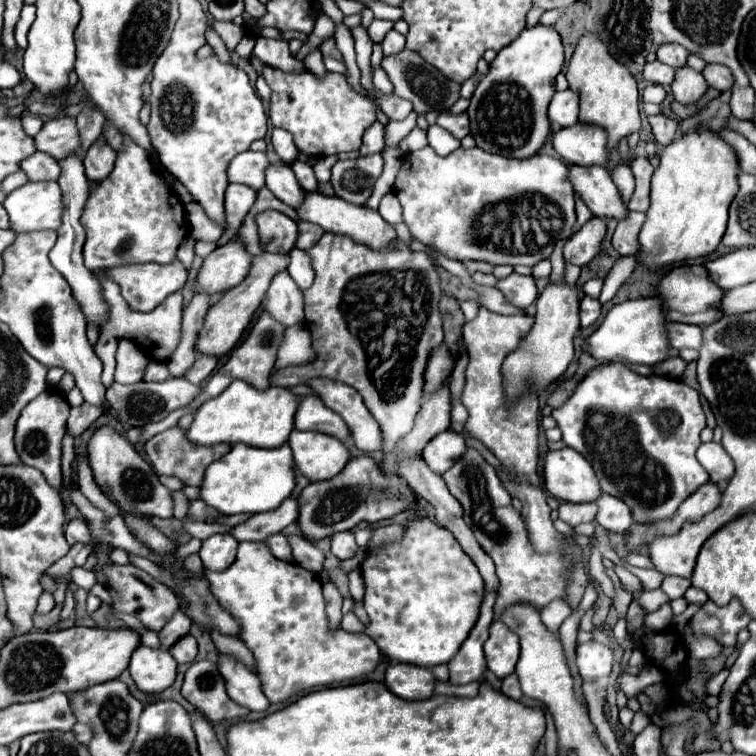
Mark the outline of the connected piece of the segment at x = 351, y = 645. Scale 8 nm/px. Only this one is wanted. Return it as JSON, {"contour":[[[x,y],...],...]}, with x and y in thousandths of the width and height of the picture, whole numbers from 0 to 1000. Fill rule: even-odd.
{"contour":[[[319,716],[313,739],[295,755],[271,753],[271,766],[276,769],[279,787],[290,795],[290,800],[295,800],[295,806],[316,821],[316,845],[337,866],[337,885],[348,903],[348,917],[358,930],[374,930],[417,903],[448,906],[485,896],[496,888],[504,869],[499,851],[483,837],[462,837],[451,829],[435,832],[430,792],[425,787],[425,766],[398,747],[364,739],[351,718]]]}

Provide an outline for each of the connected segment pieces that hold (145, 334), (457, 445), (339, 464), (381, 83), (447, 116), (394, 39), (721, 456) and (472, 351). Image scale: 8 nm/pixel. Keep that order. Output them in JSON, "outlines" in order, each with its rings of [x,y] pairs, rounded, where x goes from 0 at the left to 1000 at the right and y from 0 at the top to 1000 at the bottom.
{"outlines":[[[[136,361],[128,364],[134,377],[136,377],[136,393],[142,396],[146,405],[144,427],[136,433],[136,438],[131,440],[131,451],[126,456],[126,467],[136,480],[136,509],[147,512],[151,507],[151,493],[153,488],[153,464],[155,448],[171,448],[176,451],[197,475],[205,478],[221,478],[226,472],[226,467],[231,464],[231,459],[237,456],[239,448],[239,419],[242,419],[242,390],[239,385],[224,390],[210,406],[205,406],[202,411],[189,414],[171,409],[171,405],[157,388],[157,380],[152,380],[149,372],[144,372]]],[[[591,567],[591,570],[575,575],[562,589],[560,607],[570,623],[575,623],[578,628],[586,628],[586,623],[591,623],[607,607],[607,602],[612,602],[615,594],[618,594],[615,581],[607,573]]],[[[388,567],[382,591],[388,597],[390,618],[411,639],[443,631],[462,610],[462,594],[454,583],[419,570]]],[[[491,89],[491,102],[493,102],[493,115],[499,120],[504,120],[507,126],[517,126],[520,123],[520,112],[512,104],[512,97],[504,89]]],[[[583,149],[578,155],[578,165],[591,171],[599,181],[604,184],[612,184],[618,176],[620,176],[620,152],[618,149]]],[[[517,38],[507,52],[507,70],[520,73],[520,70],[528,70],[533,62],[536,62],[536,49],[522,38]]],[[[930,586],[922,594],[922,607],[930,615],[930,620],[935,620],[935,626],[940,628],[940,636],[956,636],[956,634],[967,634],[970,628],[970,610],[967,604],[959,599],[959,594],[951,586]]],[[[634,406],[634,417],[615,427],[612,433],[612,451],[618,456],[620,480],[615,488],[615,512],[610,530],[620,544],[620,554],[615,560],[615,567],[634,581],[647,597],[655,599],[655,604],[681,628],[681,636],[700,639],[716,644],[716,631],[710,628],[710,612],[713,612],[713,530],[710,522],[694,522],[687,533],[681,533],[676,541],[668,541],[665,536],[665,496],[663,483],[665,475],[681,464],[681,456],[687,456],[687,448],[705,433],[705,419],[697,414],[687,417],[660,417],[642,406]]]]}

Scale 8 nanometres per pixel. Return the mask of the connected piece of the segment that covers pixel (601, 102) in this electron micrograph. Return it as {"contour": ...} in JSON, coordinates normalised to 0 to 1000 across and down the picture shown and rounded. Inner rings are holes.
{"contour":[[[774,46],[753,81],[750,97],[753,118],[766,126],[766,160],[792,165],[806,179],[806,200],[811,200],[821,184],[832,181],[835,176],[845,173],[848,155],[845,155],[845,126],[843,110],[819,81],[806,73],[803,60],[790,46]]]}

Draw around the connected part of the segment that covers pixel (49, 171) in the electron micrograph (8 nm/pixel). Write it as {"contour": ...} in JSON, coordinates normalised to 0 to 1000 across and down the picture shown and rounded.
{"contour":[[[54,200],[30,210],[25,218],[38,239],[75,239],[81,231],[78,216],[67,205]]]}

